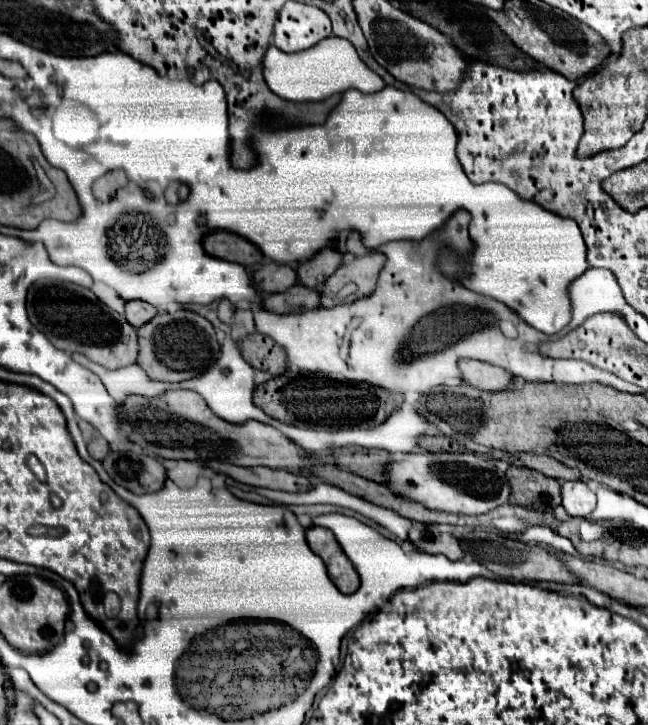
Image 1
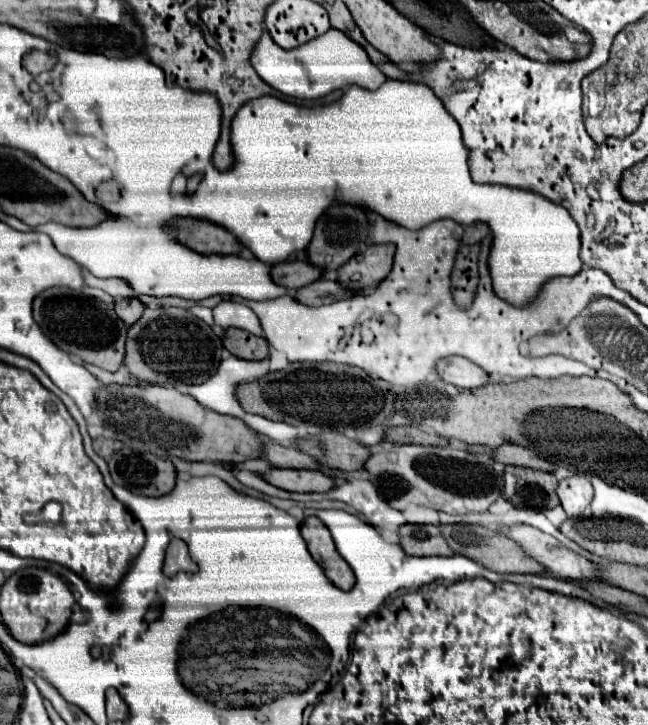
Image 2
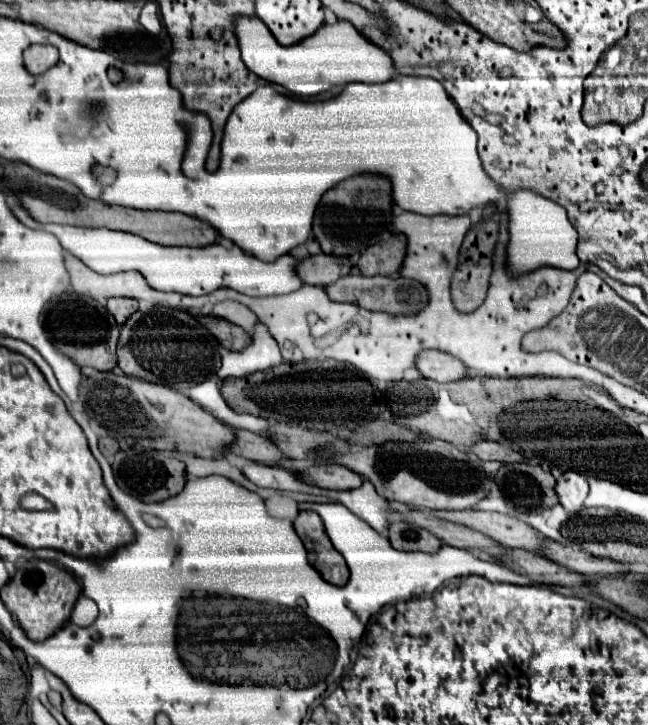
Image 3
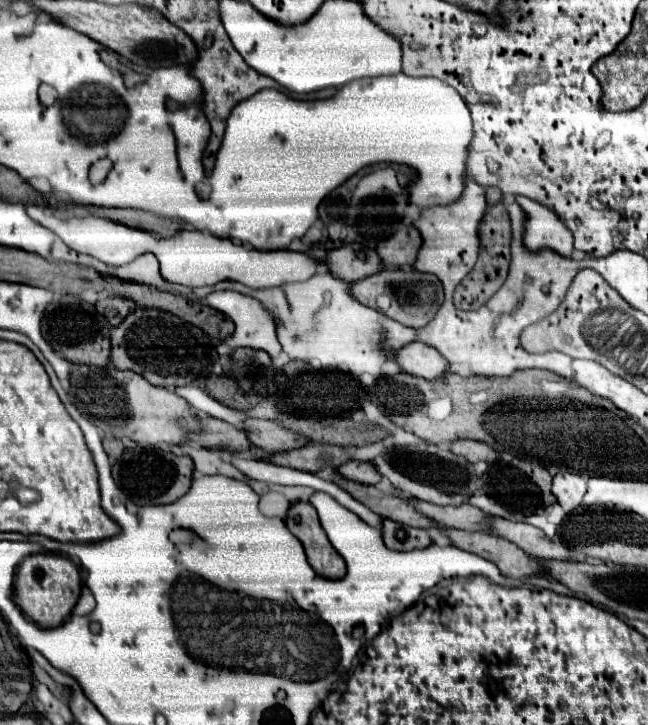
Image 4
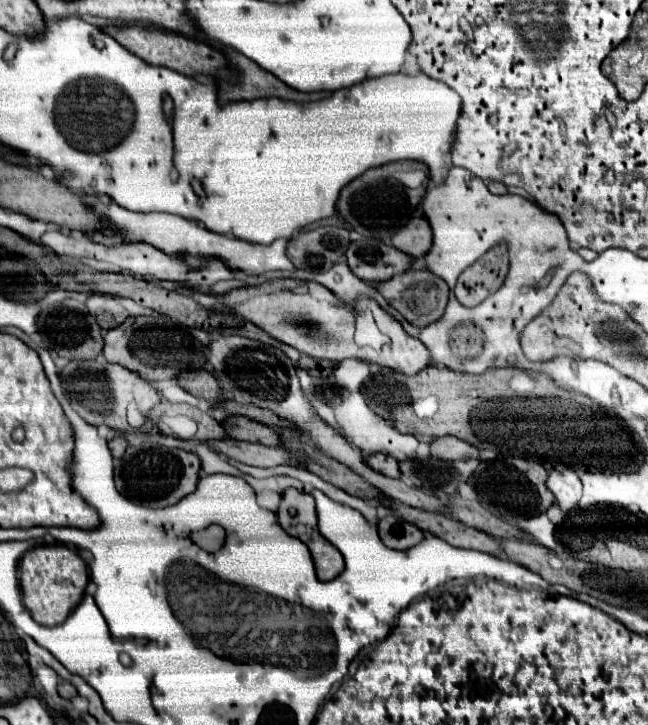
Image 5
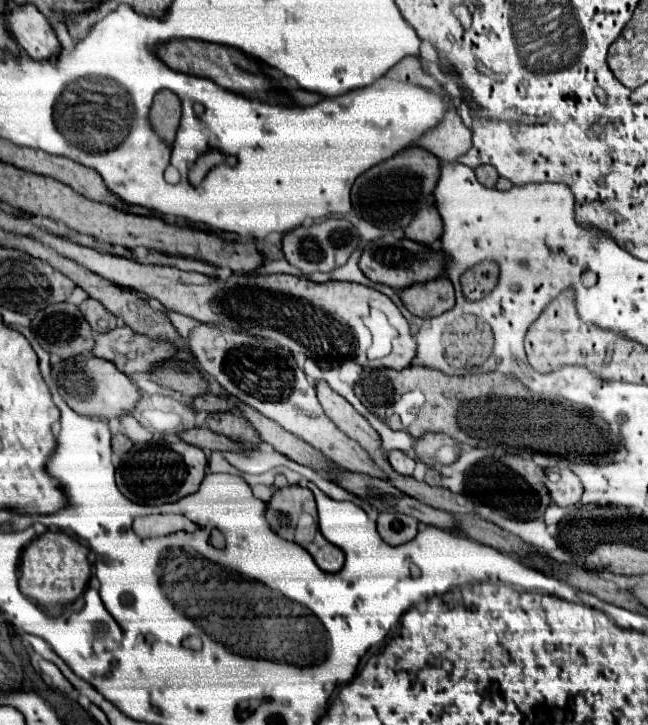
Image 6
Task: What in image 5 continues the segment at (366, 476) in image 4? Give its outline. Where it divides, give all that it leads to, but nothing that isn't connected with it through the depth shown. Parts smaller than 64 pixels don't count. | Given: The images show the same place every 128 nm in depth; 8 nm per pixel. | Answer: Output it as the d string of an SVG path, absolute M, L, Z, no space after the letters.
M372 454L364 458L364 464L370 466L374 472L380 472L388 478L400 478L400 472L396 472L396 458L386 454Z

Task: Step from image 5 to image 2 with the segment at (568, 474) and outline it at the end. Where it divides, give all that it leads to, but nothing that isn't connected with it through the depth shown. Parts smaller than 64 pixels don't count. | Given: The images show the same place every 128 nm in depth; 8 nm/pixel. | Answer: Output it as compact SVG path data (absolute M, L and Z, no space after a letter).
M570 476L558 484L558 498L568 518L580 518L588 514L594 490L584 476Z

